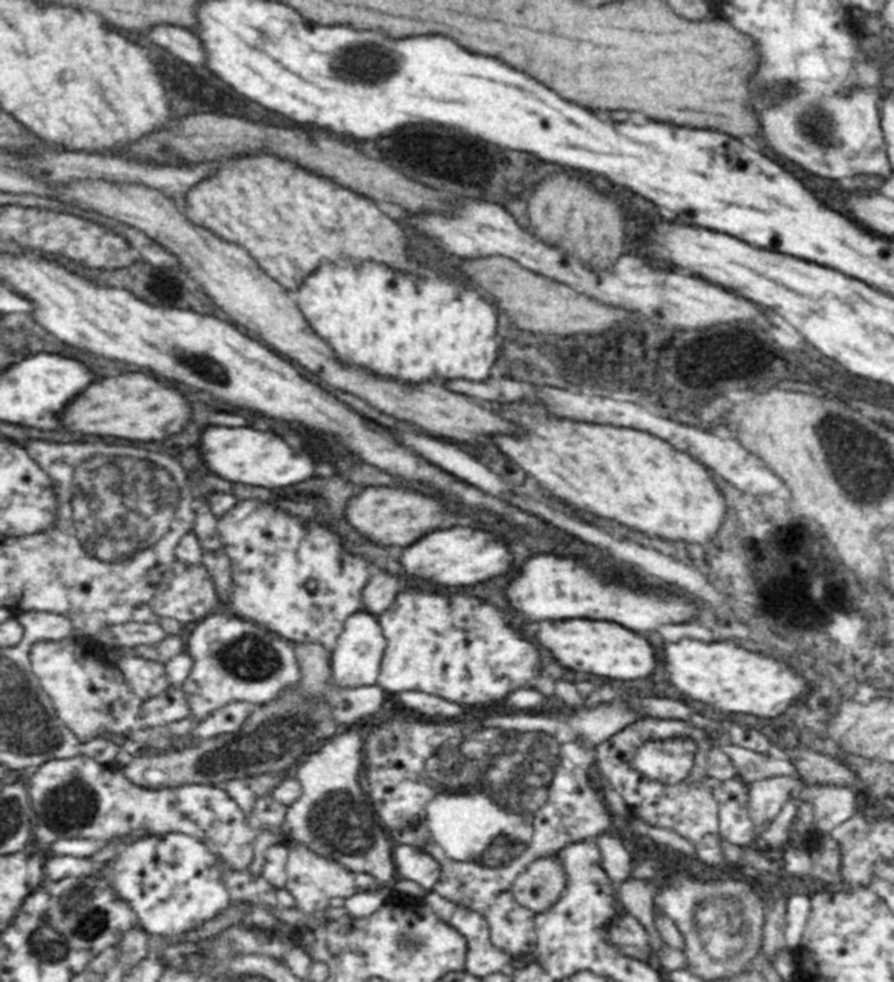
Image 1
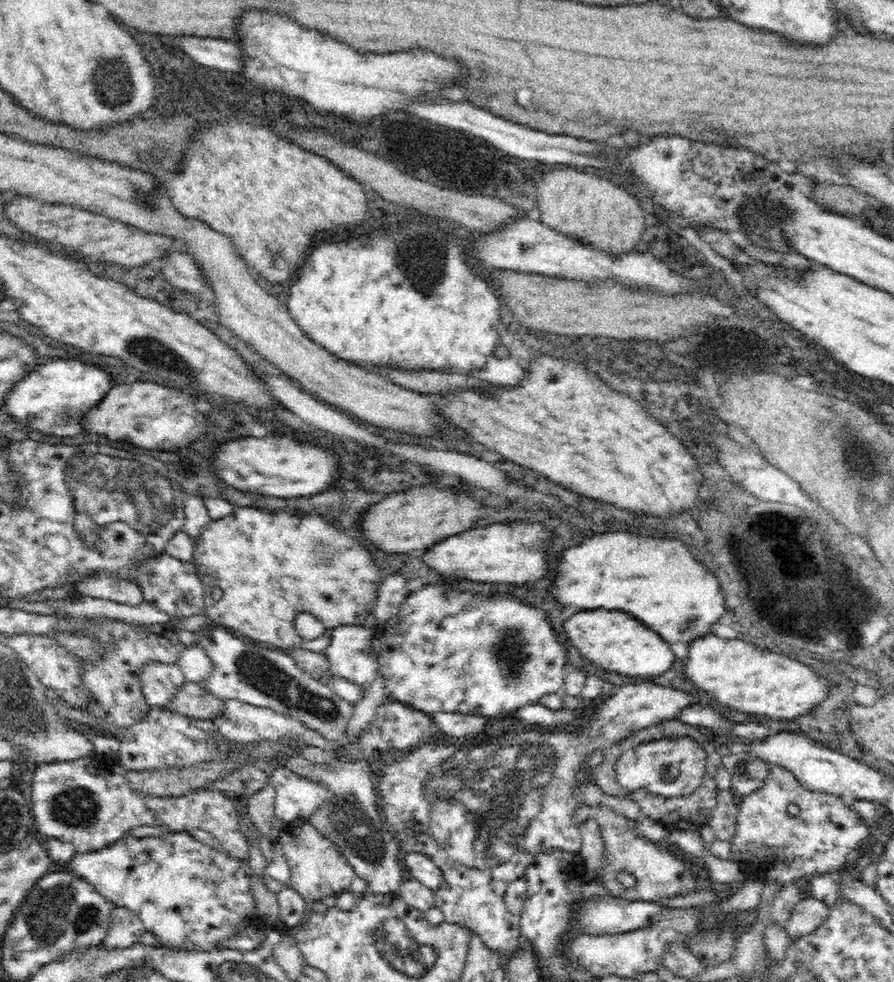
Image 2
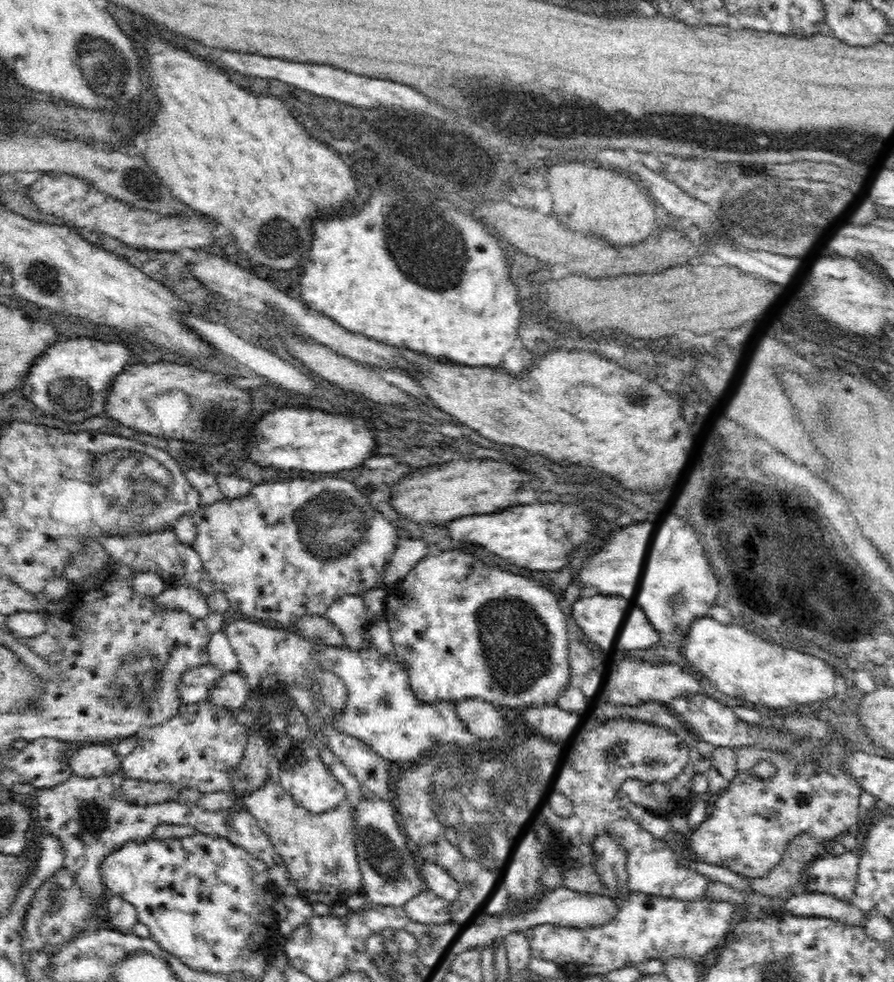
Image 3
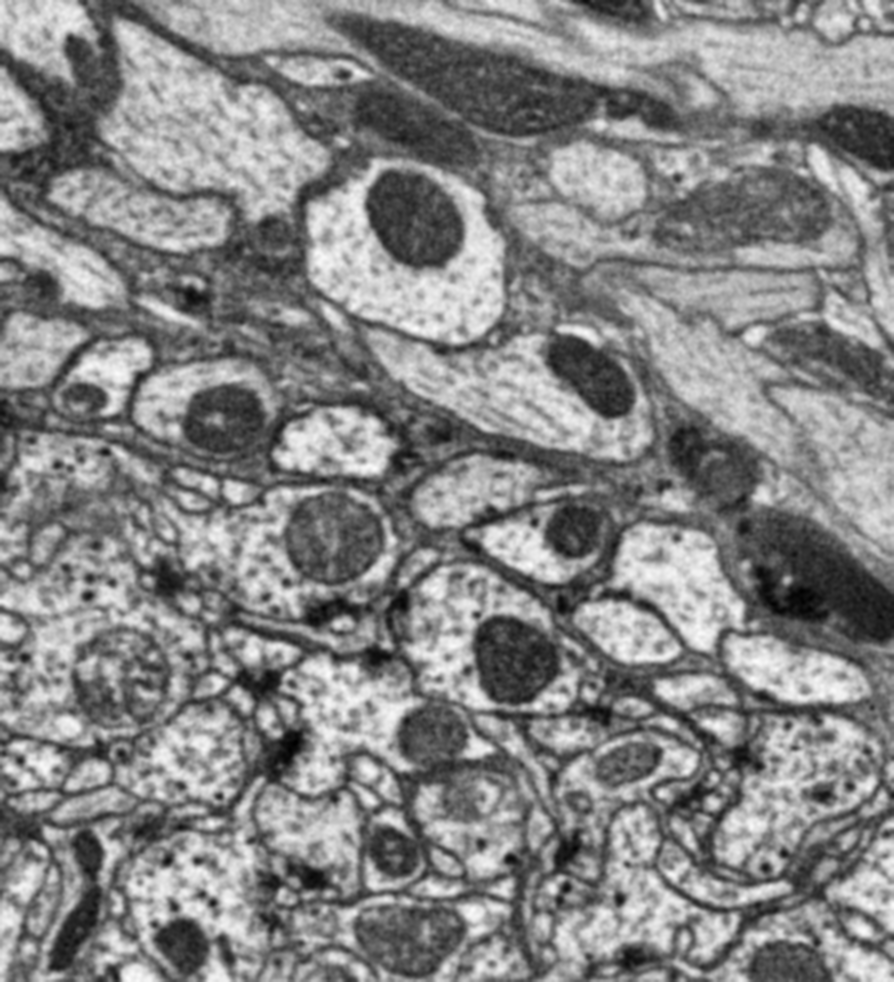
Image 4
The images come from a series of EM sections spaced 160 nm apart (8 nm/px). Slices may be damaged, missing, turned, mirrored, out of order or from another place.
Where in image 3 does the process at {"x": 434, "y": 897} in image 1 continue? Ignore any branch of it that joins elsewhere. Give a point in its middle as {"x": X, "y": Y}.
{"x": 464, "y": 979}

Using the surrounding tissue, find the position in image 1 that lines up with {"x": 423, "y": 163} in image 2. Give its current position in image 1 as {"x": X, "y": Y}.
{"x": 423, "y": 161}

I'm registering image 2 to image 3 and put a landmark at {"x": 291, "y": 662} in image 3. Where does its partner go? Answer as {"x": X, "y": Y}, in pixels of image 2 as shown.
{"x": 282, "y": 681}

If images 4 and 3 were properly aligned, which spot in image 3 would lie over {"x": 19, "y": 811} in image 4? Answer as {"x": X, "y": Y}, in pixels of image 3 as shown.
{"x": 28, "y": 804}

